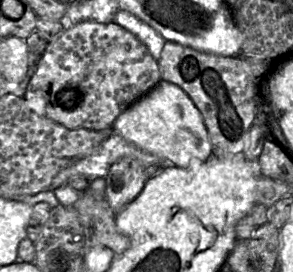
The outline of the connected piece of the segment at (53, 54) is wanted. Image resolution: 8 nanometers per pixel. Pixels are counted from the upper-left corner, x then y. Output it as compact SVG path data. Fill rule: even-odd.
M82 21L48 42L23 98L34 113L68 129L105 130L111 129L120 114L160 80L157 60L135 35L113 22Z

